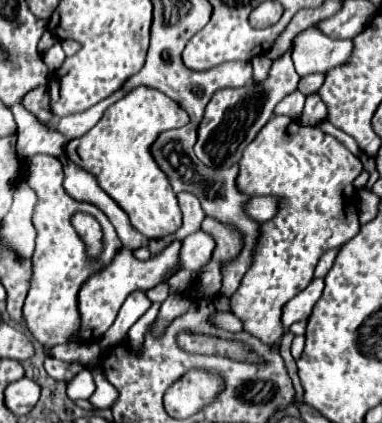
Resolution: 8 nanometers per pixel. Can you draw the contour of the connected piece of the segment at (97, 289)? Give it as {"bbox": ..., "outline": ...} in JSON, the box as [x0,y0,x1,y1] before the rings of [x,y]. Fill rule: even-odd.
{"bbox":[77,241,181,343],"outline":[[[175,241],[163,253],[159,253],[157,257],[151,257],[147,261],[139,261],[133,257],[133,253],[129,249],[121,249],[115,253],[113,261],[107,267],[93,273],[81,285],[81,291],[77,297],[77,309],[81,315],[81,327],[77,333],[79,343],[93,343],[93,341],[101,339],[105,335],[105,331],[113,325],[113,321],[115,321],[115,317],[117,317],[117,313],[129,293],[133,293],[137,289],[151,289],[157,283],[161,283],[163,275],[167,271],[171,271],[179,261],[179,247],[181,247],[181,243]]]}

